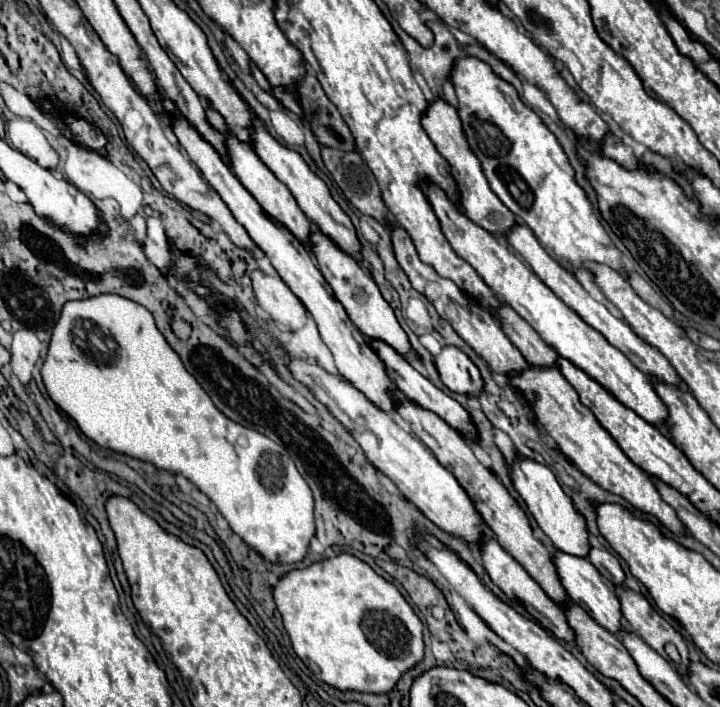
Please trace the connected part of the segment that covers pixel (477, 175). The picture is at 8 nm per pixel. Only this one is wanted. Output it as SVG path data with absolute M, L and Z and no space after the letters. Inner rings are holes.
M434 97L434 101L430 101L428 107L426 107L426 111L422 113L422 127L428 133L428 137L432 139L432 143L436 145L438 153L450 163L450 173L452 173L452 177L456 181L456 187L458 187L458 203L464 209L464 213L476 225L484 227L486 231L490 231L494 235L506 233L516 223L516 217L492 193L492 189L490 189L490 185L488 185L488 181L486 181L486 177L482 173L480 161L476 159L476 155L470 151L470 147L466 143L466 137L462 133L462 125L460 125L456 109L446 99Z

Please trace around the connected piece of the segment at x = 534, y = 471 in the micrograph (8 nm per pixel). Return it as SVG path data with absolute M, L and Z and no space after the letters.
M518 455L516 461L508 463L508 465L510 465L512 483L514 483L516 491L522 495L528 511L534 515L540 529L550 537L554 547L558 551L566 551L568 555L586 557L586 551L590 551L590 535L588 535L586 519L582 519L582 515L578 515L572 499L562 491L554 473L546 465L540 465L522 455Z

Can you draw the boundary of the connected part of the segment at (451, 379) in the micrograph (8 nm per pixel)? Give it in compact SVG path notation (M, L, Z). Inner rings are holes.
M444 347L442 353L434 357L434 361L442 383L450 391L462 395L480 395L484 391L478 367L458 347Z

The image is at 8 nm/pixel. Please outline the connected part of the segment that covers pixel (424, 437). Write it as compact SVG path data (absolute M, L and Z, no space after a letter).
M398 389L398 413L402 415L404 421L408 421L414 429L414 433L418 435L418 439L430 447L434 451L434 455L438 457L438 461L458 479L458 483L466 489L468 497L472 499L476 511L482 515L482 519L488 523L488 527L496 533L498 543L528 571L528 575L544 589L544 593L554 601L554 599L562 599L562 603L566 603L568 595L566 589L562 587L562 583L558 583L558 571L554 571L554 561L550 559L550 551L542 545L542 541L538 541L532 533L530 521L524 513L524 509L516 503L516 499L508 493L508 489L498 481L498 477L488 471L472 453L472 449L466 445L466 441L462 439L462 435L452 429L448 423L444 423L438 415L434 415L432 411L420 409L416 403L408 401Z

